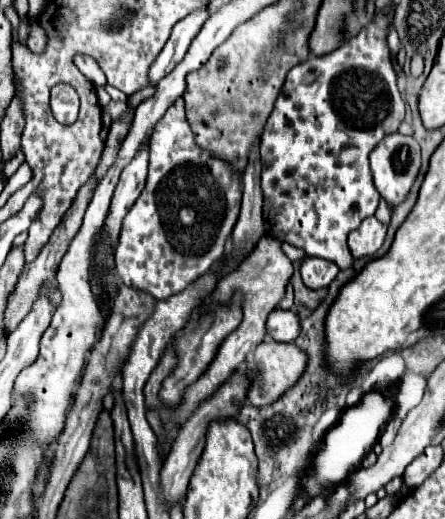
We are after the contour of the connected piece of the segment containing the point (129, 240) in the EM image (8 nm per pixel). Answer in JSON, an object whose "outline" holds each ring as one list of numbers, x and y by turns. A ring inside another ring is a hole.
{"outline":[[177,98,157,122,149,140,149,148,151,158,147,184,137,202,129,208,129,214,123,218,119,242,115,248,115,272,127,286,147,290,157,300,161,300,185,290,223,256,225,242,231,236,239,216,241,174,229,162,219,160,211,156,209,150,197,146,195,136,189,130,183,98]]}

